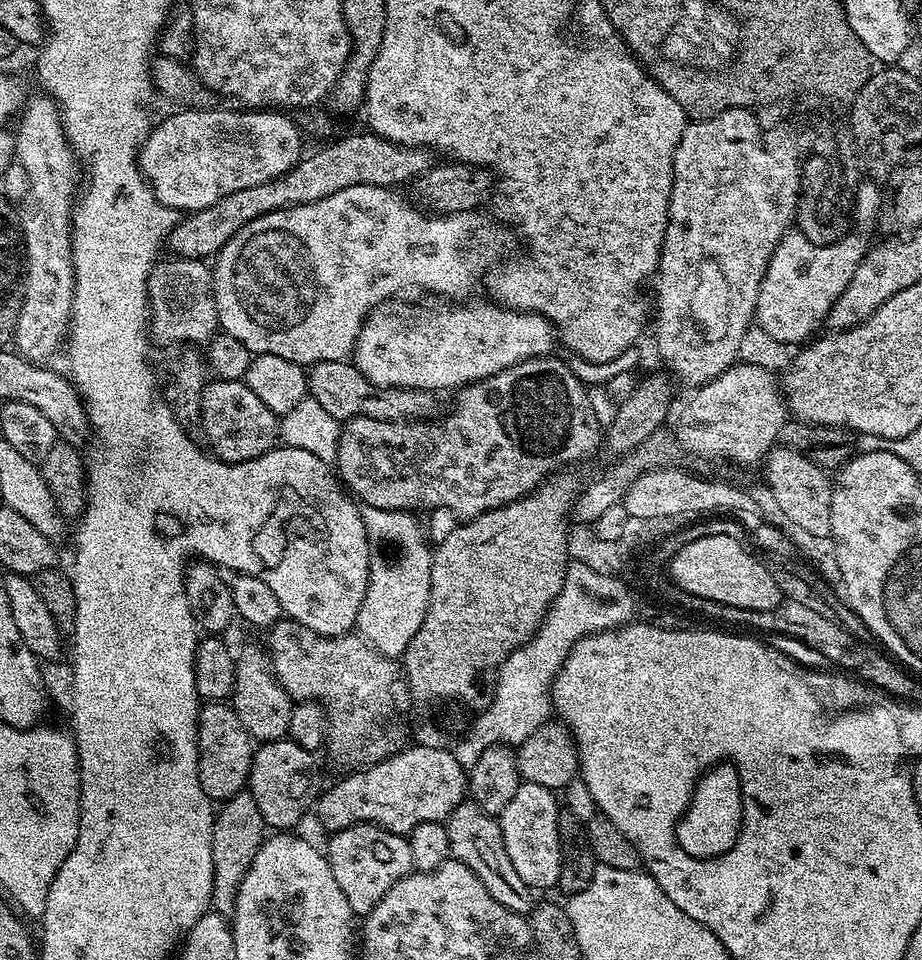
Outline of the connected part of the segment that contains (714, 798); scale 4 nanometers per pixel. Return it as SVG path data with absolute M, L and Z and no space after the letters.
M722 762L710 768L697 780L691 802L676 824L676 841L686 854L699 860L721 856L737 840L743 817L744 800L741 798L739 772L731 763Z

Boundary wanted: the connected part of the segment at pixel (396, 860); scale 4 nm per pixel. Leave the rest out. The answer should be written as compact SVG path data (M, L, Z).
M355 824L341 832L331 833L327 839L328 865L342 894L346 894L346 902L350 902L350 912L357 917L367 916L394 882L413 871L407 839L376 824Z

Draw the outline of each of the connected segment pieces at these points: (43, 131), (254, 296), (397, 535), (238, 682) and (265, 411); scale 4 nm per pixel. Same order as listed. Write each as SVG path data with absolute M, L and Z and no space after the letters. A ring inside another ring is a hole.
M39 94L27 101L19 113L20 125L14 128L16 137L15 159L18 168L28 179L28 193L24 196L24 209L18 212L18 223L22 233L22 255L25 262L23 306L19 310L18 326L15 328L13 343L24 359L33 364L46 364L64 338L64 329L69 321L73 302L75 272L72 258L72 210L82 184L82 165L75 152L68 145L64 127L60 125L60 110L55 100L47 94Z
M346 186L346 190L338 190L338 194L330 194L330 198L322 198L318 202L299 204L293 208L274 210L270 214L262 214L262 218L254 218L222 250L214 257L212 268L212 293L216 299L216 309L220 319L220 328L229 337L242 342L252 354L278 354L278 358L286 358L301 366L311 366L327 360L348 360L353 355L356 339L366 317L382 303L403 297L403 292L433 292L436 298L464 298L464 295L476 284L476 263L487 244L499 238L500 232L488 224L480 224L476 214L467 212L429 214L421 210L415 203L403 200L399 191L378 186Z
M361 507L368 539L368 585L358 610L355 631L377 652L389 658L403 657L410 638L418 634L430 602L430 566L433 549L425 529L412 512Z
M248 644L239 653L235 653L236 669L234 670L234 686L230 703L238 714L238 722L247 730L253 741L282 740L288 736L290 714L294 701L284 687L276 681L272 672L272 662L263 647Z
M216 378L213 381L213 384L212 381L205 383L202 394L202 436L203 439L208 439L207 447L210 449L211 455L228 464L241 464L263 456L271 448L277 447L278 417L270 410L270 406L266 406L266 402L262 402L262 398L258 398L258 394L254 394L254 390L250 390L250 386L246 386L243 379L222 380Z

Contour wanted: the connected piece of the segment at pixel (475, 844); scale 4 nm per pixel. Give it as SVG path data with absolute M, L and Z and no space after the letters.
M465 802L459 804L446 821L450 838L451 859L462 862L490 890L490 898L494 902L502 902L506 910L521 914L531 913L534 907L533 889L522 882L522 877L514 871L510 862L510 854L506 854L506 842L502 842L502 830L497 817L487 816L476 804Z

